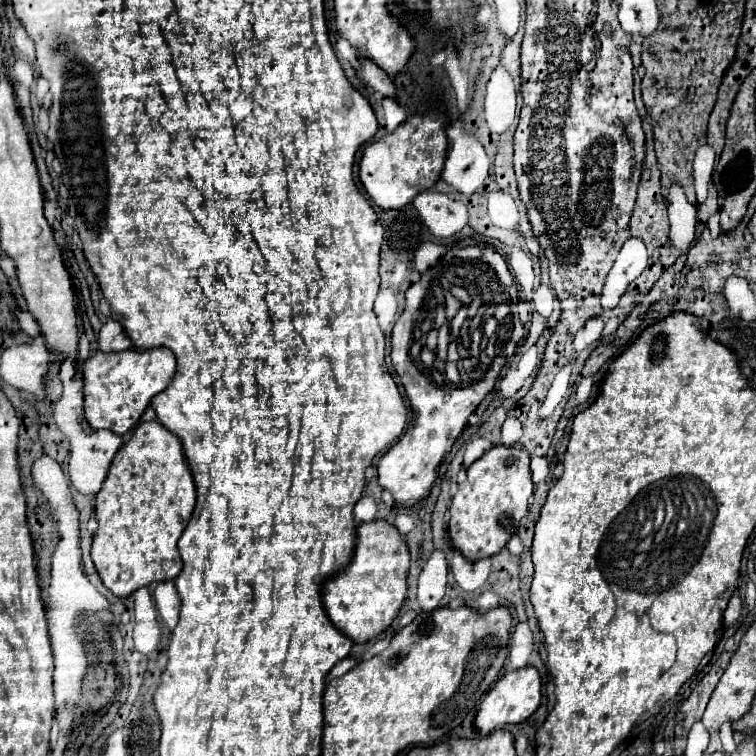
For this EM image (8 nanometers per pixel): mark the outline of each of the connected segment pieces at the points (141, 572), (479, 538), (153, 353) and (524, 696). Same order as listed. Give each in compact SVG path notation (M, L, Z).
M141 421L131 439L117 451L109 475L95 495L95 519L99 523L99 529L93 537L91 557L105 587L113 595L127 597L139 587L147 587L165 579L175 579L181 573L183 563L177 551L177 539L181 537L193 513L195 497L197 493L193 475L183 455L183 445L179 437L165 429L159 421Z
M493 445L469 469L465 483L459 485L449 507L449 533L455 547L469 559L477 561L499 553L507 539L519 529L521 517L527 513L533 481L529 455L525 449Z
M127 349L119 353L91 353L81 365L85 383L85 417L91 429L109 429L127 435L139 423L151 397L161 393L173 381L177 361L169 349Z
M527 665L523 669L505 673L481 701L477 717L475 717L475 727L481 735L489 735L505 725L523 723L527 717L535 713L535 709L539 707L539 701L541 701L541 677L535 667Z

